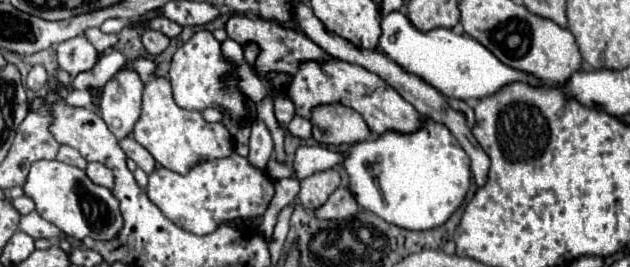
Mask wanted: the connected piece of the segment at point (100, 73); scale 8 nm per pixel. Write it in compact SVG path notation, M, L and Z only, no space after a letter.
M112 50L110 54L106 56L100 56L98 58L98 64L90 70L88 78L90 80L82 80L80 76L76 76L74 80L74 88L76 90L86 90L86 88L102 88L122 66L126 64L126 58L122 52L118 50Z

